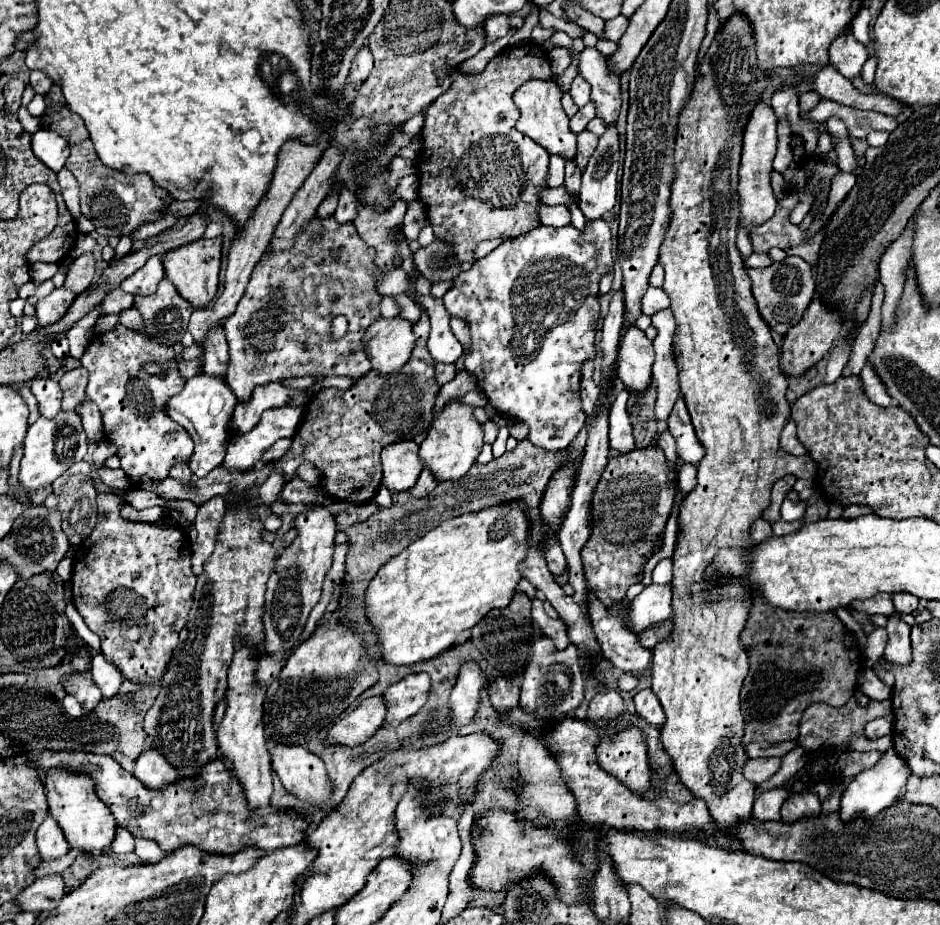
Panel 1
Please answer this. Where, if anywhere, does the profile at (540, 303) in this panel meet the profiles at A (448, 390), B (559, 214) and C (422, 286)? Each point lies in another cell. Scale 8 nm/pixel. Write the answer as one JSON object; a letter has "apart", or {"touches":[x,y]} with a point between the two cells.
{"A":{"touches":[473,376]},"B":{"touches":[554,226]},"C":{"touches":[445,309]}}

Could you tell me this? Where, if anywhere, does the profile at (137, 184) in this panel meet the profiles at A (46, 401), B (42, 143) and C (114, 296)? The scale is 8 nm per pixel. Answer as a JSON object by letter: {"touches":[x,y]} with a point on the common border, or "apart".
{"A":"apart","B":{"touches":[63,138]},"C":"apart"}

